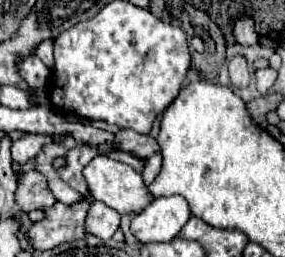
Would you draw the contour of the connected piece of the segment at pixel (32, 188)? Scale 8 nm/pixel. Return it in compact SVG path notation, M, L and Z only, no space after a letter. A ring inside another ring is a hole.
M28 171L22 175L22 183L16 191L16 201L24 213L34 209L48 209L52 203L56 203L56 197L48 189L46 177L38 171Z

